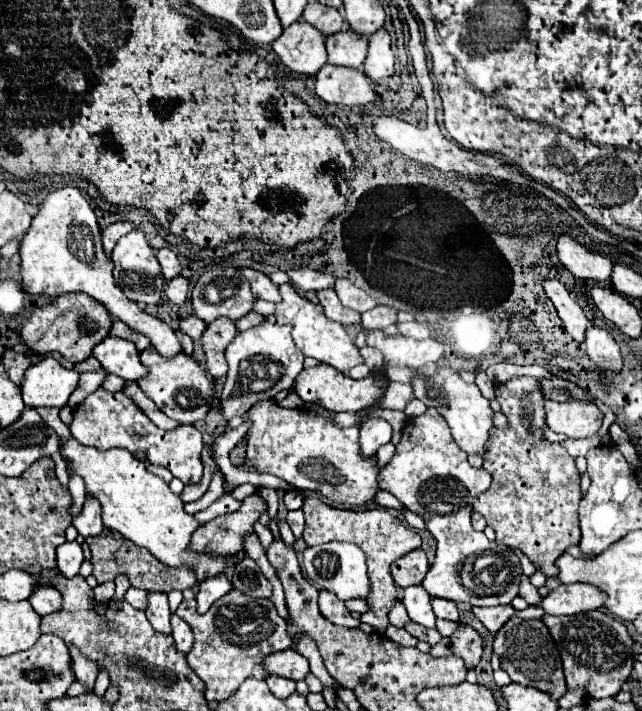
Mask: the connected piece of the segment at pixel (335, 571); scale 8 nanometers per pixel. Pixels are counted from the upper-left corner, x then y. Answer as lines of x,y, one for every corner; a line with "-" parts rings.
328,542
328,544
306,548
304,570
306,570
308,578
318,588
324,588
324,590
336,594
336,598
340,598
342,602
352,600
352,598
366,600
368,594
370,594
370,578
368,578
368,572
366,572
366,556
354,544

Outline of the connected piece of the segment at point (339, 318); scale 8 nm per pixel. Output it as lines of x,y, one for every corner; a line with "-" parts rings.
320,290
318,300
324,306
324,312
326,312
326,316
330,320
336,320
336,322
340,322
344,326
360,322
360,314
346,308
346,306
342,306
342,302
340,302
340,298
338,298
338,294
334,290

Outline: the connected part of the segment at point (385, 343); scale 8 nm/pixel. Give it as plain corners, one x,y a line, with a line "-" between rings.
370,330
368,346
374,346
384,354
384,366
404,368
420,368
424,364
434,364
444,352
444,344
440,340
414,340
402,334
386,336
382,330

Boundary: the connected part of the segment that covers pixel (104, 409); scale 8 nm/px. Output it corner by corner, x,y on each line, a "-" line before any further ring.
104,388
92,392
84,402
76,406
70,430
82,446
94,446
100,452
110,448
124,448
128,452
146,450
150,464
166,466
184,484
198,484
202,478
202,434
194,426
160,430
124,392
108,392

